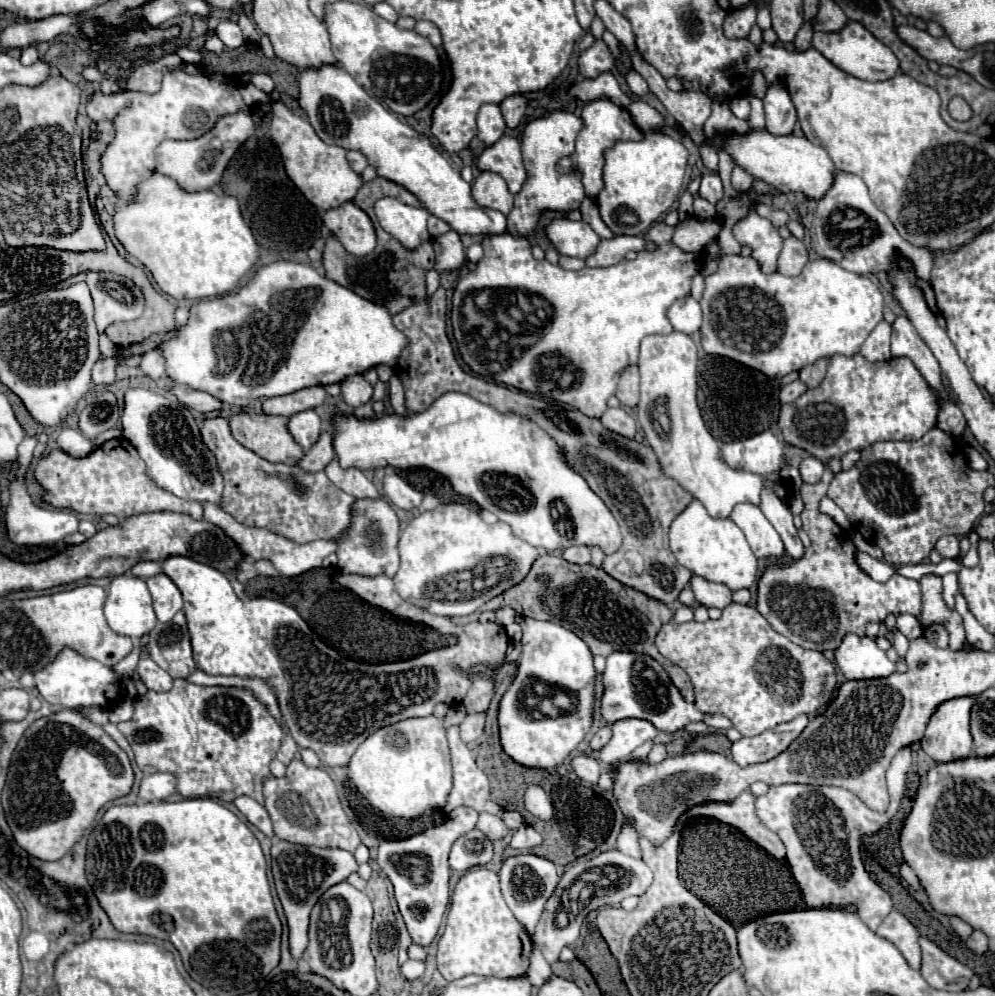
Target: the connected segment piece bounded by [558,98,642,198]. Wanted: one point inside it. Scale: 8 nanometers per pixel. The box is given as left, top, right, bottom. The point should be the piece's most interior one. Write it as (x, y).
(605, 123)

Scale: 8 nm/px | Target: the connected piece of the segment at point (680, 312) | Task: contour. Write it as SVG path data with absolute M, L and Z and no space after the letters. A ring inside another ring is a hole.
M692 296L674 302L668 310L668 318L670 318L674 330L684 332L684 334L694 334L702 326L700 304Z

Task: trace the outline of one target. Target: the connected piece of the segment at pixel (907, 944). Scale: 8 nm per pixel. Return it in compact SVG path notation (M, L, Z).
M892 910L878 926L876 934L890 940L914 970L920 968L920 946L918 946L920 934L904 914L900 914L898 910Z

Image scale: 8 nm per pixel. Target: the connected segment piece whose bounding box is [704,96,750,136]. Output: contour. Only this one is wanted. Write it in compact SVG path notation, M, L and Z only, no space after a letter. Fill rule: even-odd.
M714 96L712 98L712 114L706 120L706 134L712 136L714 132L738 132L746 134L750 132L750 126L746 120L738 120L728 104L728 96Z

